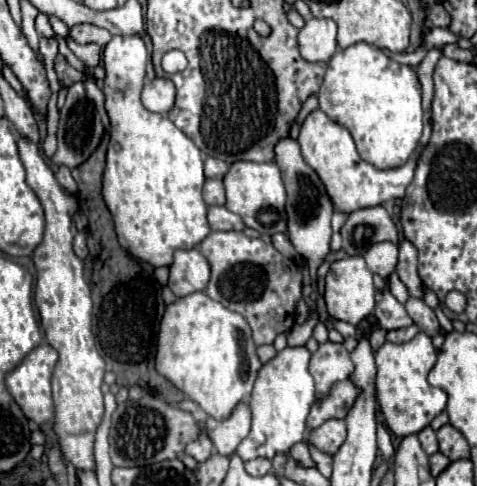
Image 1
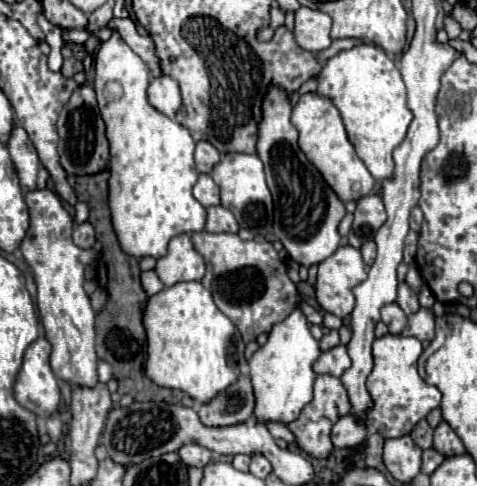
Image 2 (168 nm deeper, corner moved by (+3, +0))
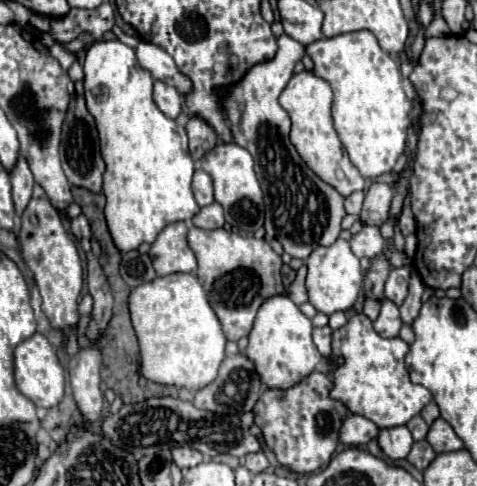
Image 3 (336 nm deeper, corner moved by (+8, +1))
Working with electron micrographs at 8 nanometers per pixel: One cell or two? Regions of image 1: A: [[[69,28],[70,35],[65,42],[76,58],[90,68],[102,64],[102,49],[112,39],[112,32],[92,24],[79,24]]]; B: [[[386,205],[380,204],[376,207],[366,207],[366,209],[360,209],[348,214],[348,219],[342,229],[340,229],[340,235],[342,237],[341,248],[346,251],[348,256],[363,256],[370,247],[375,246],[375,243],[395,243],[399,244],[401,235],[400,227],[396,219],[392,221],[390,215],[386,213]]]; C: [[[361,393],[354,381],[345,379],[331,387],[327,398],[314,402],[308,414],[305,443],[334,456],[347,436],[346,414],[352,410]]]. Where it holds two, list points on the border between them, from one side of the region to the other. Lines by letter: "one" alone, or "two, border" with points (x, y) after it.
A: two, border (69, 37), (80, 44), (93, 42), (102, 48)
B: one
C: two, border (343, 419), (340, 417), (328, 418), (316, 427), (308, 429)

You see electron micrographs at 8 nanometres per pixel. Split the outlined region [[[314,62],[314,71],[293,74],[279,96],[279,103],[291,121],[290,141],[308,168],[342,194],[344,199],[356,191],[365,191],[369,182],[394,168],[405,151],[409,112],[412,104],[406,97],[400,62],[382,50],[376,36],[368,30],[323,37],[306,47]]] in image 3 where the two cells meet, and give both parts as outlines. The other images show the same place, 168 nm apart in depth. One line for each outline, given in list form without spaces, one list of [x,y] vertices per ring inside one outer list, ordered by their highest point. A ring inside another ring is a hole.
[[[358,30],[332,38],[323,37],[318,42],[308,45],[306,52],[314,61],[314,74],[326,80],[332,87],[331,113],[334,128],[353,166],[356,166],[358,172],[368,182],[375,181],[379,176],[392,171],[398,158],[405,151],[407,128],[410,123],[409,112],[413,106],[402,88],[403,76],[400,73],[400,62],[398,60],[394,62],[396,58],[382,50],[376,36],[368,30]]]
[[[307,70],[293,74],[279,96],[280,106],[290,117],[290,141],[296,147],[296,151],[314,174],[335,188],[344,199],[347,199],[352,192],[365,191],[369,182],[362,177],[356,166],[353,166],[348,152],[336,133],[331,113],[332,101],[333,93],[330,84],[323,78],[318,78],[314,71],[308,72]]]

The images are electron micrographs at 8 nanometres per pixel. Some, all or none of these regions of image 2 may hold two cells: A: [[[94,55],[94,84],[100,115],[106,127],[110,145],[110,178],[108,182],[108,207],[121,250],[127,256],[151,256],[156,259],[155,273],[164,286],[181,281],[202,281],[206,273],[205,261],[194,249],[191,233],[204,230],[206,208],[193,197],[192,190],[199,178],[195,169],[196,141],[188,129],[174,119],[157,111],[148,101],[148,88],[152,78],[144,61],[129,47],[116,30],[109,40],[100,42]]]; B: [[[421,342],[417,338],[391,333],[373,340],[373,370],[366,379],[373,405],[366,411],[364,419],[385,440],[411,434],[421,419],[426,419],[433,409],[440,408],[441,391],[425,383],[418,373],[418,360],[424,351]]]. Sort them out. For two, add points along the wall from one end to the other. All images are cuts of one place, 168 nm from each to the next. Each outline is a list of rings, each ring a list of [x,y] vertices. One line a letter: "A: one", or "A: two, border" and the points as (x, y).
A: two, border (189, 234), (186, 232), (176, 234), (167, 243), (165, 253), (156, 259)
B: one

